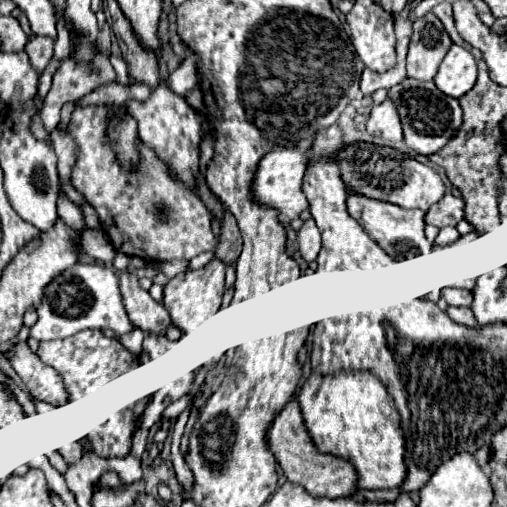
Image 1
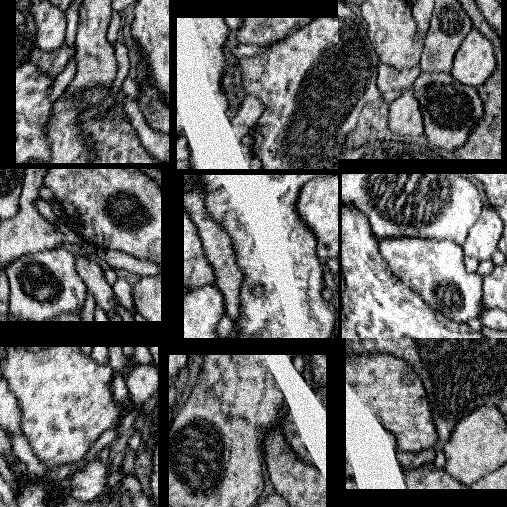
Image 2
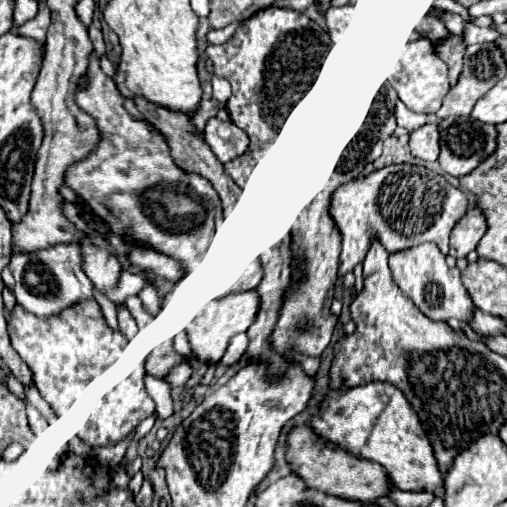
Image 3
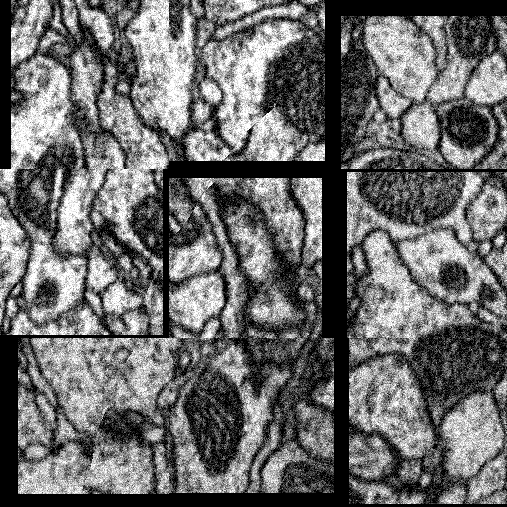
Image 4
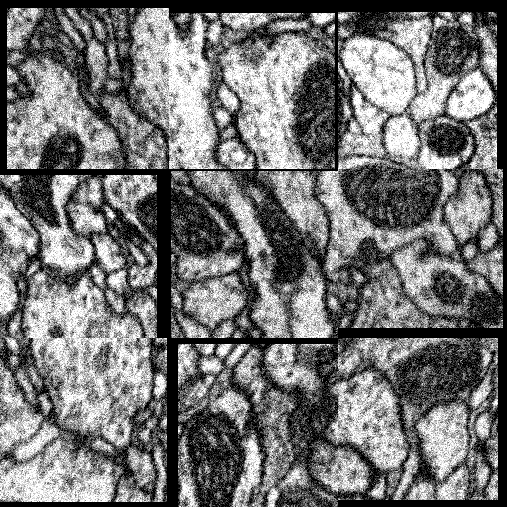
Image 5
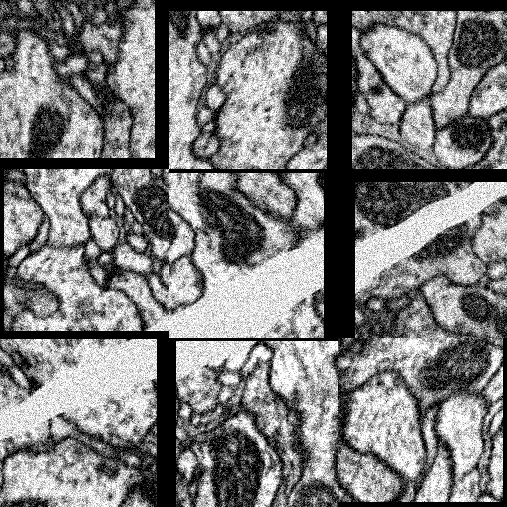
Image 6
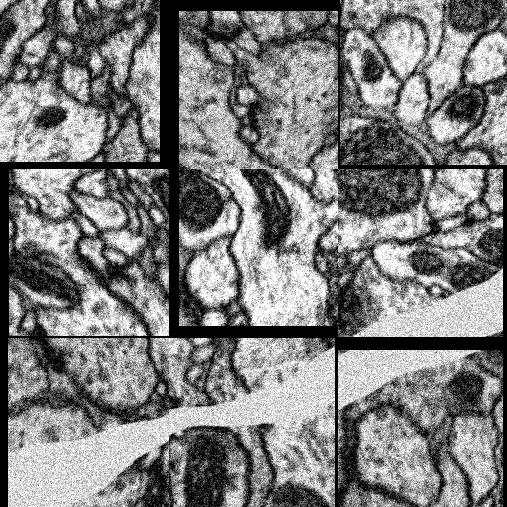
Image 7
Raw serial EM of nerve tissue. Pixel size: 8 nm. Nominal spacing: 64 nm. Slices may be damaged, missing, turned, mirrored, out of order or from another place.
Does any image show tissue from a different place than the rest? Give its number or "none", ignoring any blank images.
none

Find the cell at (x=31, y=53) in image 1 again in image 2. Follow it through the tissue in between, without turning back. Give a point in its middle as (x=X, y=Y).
(x=56, y=62)

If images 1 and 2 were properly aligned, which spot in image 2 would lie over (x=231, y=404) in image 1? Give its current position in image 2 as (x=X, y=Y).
(x=204, y=415)

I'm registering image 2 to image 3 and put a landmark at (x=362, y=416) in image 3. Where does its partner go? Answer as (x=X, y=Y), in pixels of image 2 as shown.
(x=376, y=385)

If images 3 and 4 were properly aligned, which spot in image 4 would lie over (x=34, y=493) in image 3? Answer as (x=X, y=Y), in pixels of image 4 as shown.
(x=31, y=482)

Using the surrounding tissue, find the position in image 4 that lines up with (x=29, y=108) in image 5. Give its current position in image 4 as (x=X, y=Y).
(x=31, y=114)

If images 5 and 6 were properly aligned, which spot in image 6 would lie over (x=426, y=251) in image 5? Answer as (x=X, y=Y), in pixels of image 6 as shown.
(x=454, y=276)

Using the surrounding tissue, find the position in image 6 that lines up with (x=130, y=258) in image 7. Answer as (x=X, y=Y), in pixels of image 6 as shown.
(x=117, y=261)

